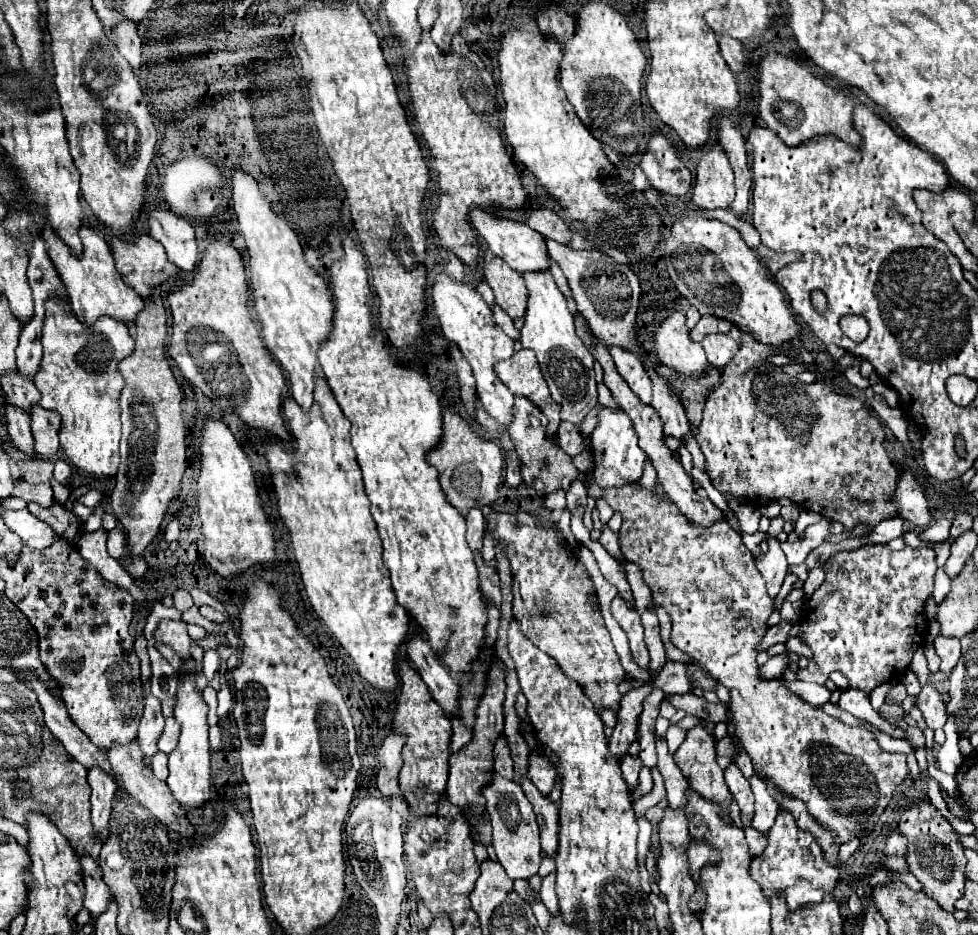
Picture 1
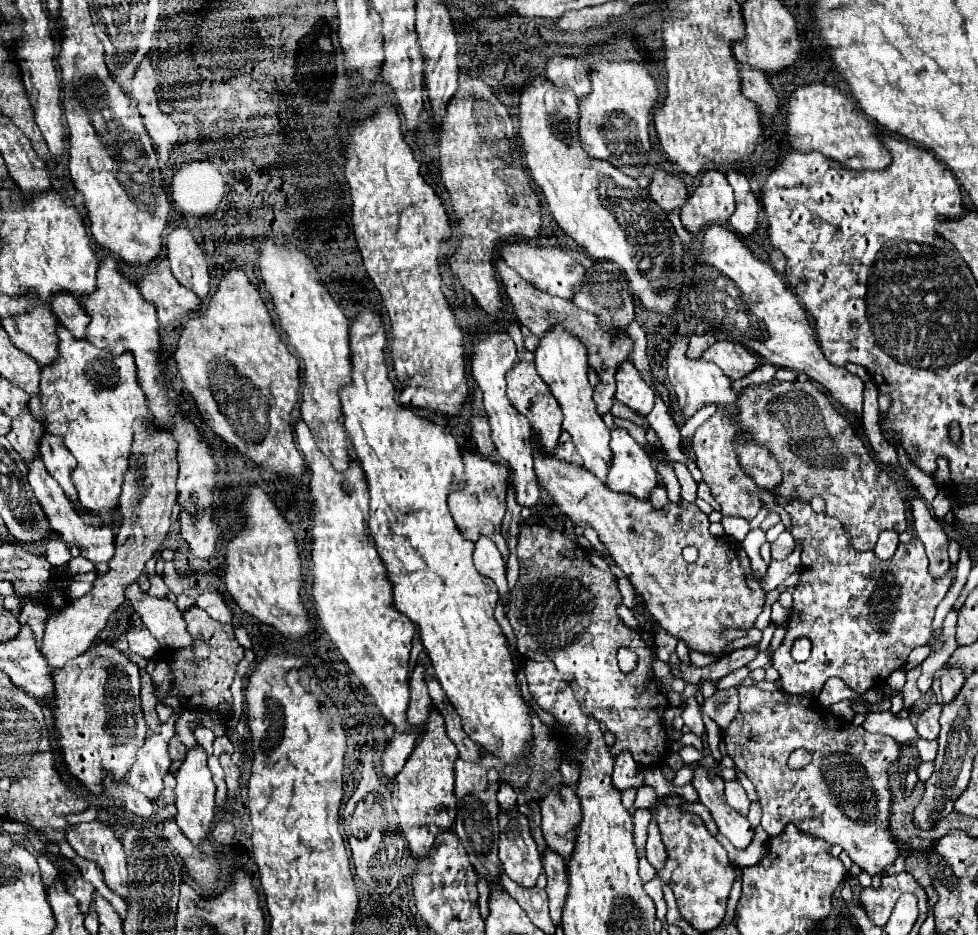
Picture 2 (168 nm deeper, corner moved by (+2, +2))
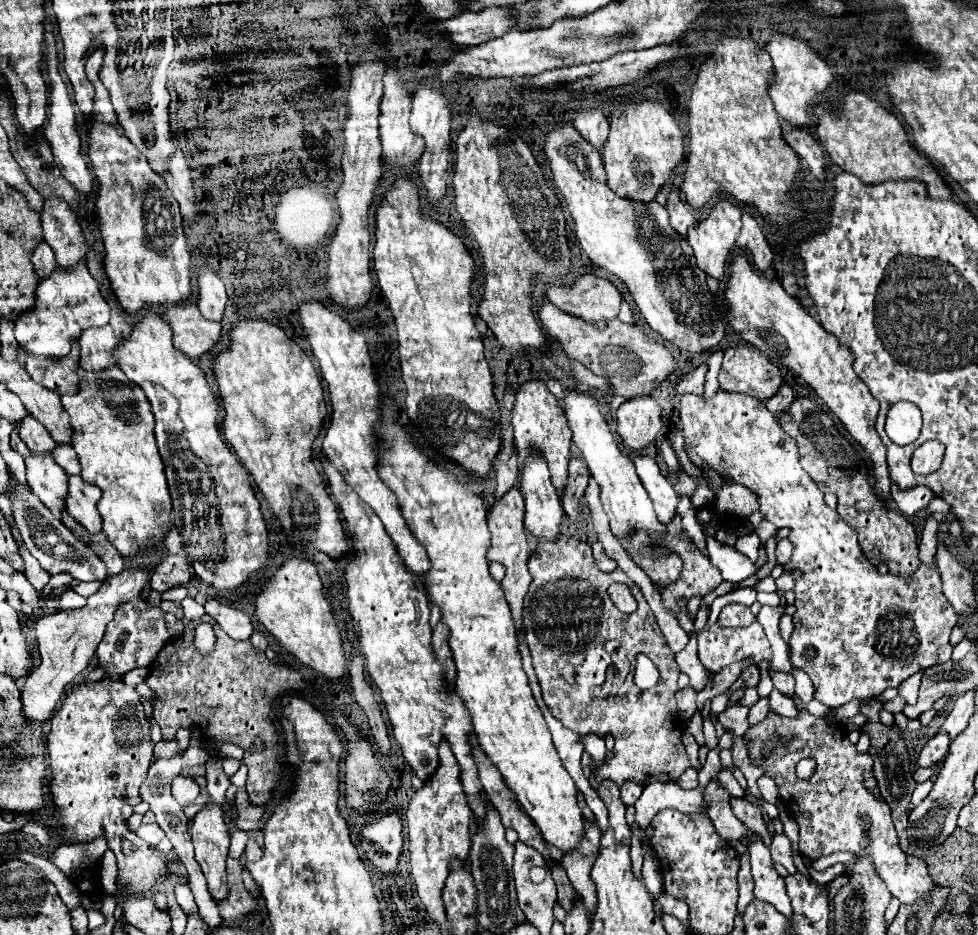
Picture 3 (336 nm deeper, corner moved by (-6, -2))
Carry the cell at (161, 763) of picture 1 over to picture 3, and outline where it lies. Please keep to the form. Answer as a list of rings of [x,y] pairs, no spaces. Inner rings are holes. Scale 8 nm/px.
[[[176,776],[172,780],[172,796],[178,800],[178,804],[182,808],[186,808],[188,804],[192,804],[198,794],[200,794],[200,788],[198,788],[198,784],[192,778]]]

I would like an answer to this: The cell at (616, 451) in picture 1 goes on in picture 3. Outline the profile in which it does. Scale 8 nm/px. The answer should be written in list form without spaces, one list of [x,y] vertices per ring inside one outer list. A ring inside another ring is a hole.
[[[632,456],[632,462],[636,466],[636,472],[654,502],[654,510],[660,522],[668,524],[676,516],[676,506],[678,506],[678,494],[674,492],[672,484],[668,478],[660,472],[658,464],[648,458],[648,456]]]

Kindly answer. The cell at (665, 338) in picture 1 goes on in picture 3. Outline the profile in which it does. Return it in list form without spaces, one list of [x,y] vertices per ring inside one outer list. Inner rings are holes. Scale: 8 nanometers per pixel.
[[[718,390],[712,400],[686,394],[680,398],[678,414],[684,432],[684,450],[692,464],[702,470],[714,470],[724,478],[732,478],[734,482],[748,486],[758,494],[760,514],[766,520],[774,526],[792,528],[788,540],[792,542],[794,552],[784,564],[784,572],[800,570],[802,574],[794,586],[796,612],[792,616],[794,632],[790,640],[790,662],[810,676],[816,686],[816,700],[826,704],[830,710],[836,710],[852,698],[880,696],[886,688],[898,688],[906,678],[922,668],[950,660],[952,646],[948,638],[952,628],[958,624],[958,616],[942,594],[940,574],[926,568],[926,564],[920,564],[910,578],[878,574],[876,566],[870,564],[860,550],[856,532],[840,518],[836,510],[824,504],[824,494],[798,462],[796,442],[780,428],[776,414],[772,414],[764,402],[752,396],[728,394],[722,390]],[[806,648],[814,648],[814,658],[806,658]]]

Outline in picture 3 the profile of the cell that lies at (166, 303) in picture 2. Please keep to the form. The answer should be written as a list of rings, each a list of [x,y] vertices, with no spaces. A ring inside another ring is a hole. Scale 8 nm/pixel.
[[[192,300],[174,308],[170,306],[164,318],[172,328],[174,346],[192,360],[200,360],[200,356],[208,354],[220,342],[220,324],[204,320]]]

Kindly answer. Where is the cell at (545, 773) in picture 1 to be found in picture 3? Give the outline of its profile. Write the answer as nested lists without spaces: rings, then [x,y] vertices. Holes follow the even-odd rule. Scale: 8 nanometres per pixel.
[[[586,820],[586,834],[582,838],[582,844],[562,858],[562,866],[590,914],[592,908],[596,908],[596,884],[592,884],[590,878],[592,864],[596,862],[596,852],[600,852],[600,828],[596,822]]]

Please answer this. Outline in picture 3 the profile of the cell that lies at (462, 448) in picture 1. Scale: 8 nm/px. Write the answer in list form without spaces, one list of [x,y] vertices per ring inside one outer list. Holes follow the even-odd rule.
[[[512,488],[500,502],[496,502],[492,506],[492,510],[488,512],[488,528],[492,534],[492,548],[488,552],[488,558],[494,562],[500,562],[506,568],[506,576],[502,580],[502,590],[512,608],[512,620],[516,624],[516,630],[522,632],[524,630],[522,602],[524,602],[524,596],[532,582],[532,576],[526,566],[528,558],[530,558],[530,548],[528,548],[528,538],[526,538],[526,530],[524,530],[524,498],[518,488]]]

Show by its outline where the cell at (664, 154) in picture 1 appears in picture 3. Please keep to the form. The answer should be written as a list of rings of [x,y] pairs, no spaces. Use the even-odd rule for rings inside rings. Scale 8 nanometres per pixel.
[[[670,192],[668,196],[668,212],[670,212],[670,226],[680,234],[686,236],[688,228],[694,228],[698,224],[696,214],[692,208],[680,200],[678,192]]]

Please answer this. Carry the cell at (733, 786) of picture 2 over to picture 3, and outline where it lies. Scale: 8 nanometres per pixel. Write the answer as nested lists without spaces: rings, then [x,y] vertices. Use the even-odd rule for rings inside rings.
[[[732,798],[730,804],[732,804],[734,816],[736,816],[746,828],[750,828],[750,830],[754,830],[756,834],[760,834],[762,840],[764,840],[764,844],[768,844],[768,848],[770,848],[772,838],[770,838],[770,834],[768,834],[768,828],[766,828],[766,822],[764,822],[764,818],[762,818],[760,808],[756,808],[754,804],[750,804],[750,802],[744,800],[744,798]]]

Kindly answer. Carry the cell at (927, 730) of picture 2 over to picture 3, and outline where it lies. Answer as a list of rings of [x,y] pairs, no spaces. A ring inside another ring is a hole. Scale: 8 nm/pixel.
[[[940,730],[940,732],[922,748],[922,752],[920,752],[916,764],[918,764],[920,768],[930,768],[930,766],[934,766],[936,762],[940,762],[940,760],[946,756],[948,744],[950,744],[948,734],[946,734],[944,730]]]

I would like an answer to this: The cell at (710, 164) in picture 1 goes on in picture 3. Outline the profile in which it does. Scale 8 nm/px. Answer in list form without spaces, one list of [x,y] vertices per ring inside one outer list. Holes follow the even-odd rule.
[[[722,200],[722,202],[716,204],[716,208],[714,208],[714,212],[710,214],[708,220],[700,222],[698,228],[690,228],[688,230],[686,240],[688,240],[688,244],[694,250],[694,256],[698,260],[698,268],[704,270],[708,276],[712,276],[716,280],[722,280],[724,278],[728,260],[730,260],[730,256],[732,256],[732,252],[736,248],[736,238],[740,234],[740,226],[742,226],[740,216],[742,214],[740,214],[740,210],[734,204]]]

